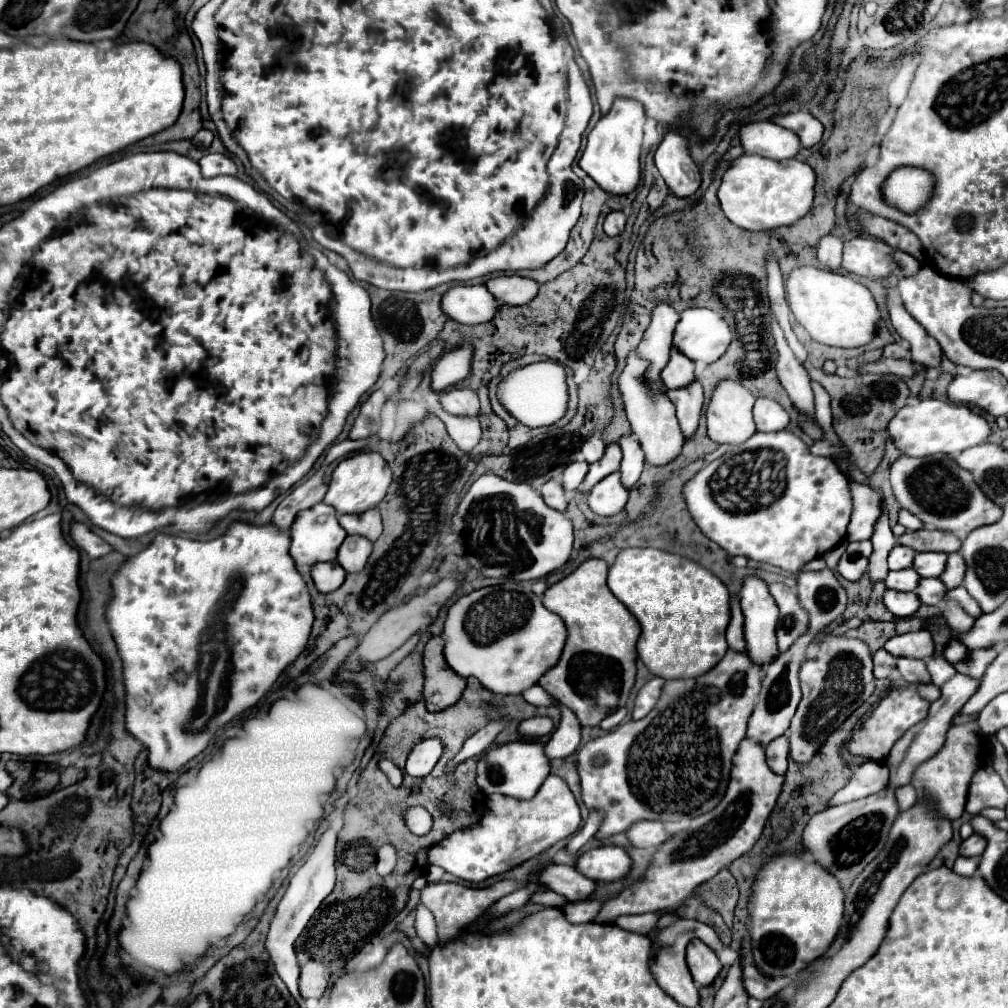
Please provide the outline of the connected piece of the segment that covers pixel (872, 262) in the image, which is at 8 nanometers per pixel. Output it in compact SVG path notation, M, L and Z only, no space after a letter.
M858 235L850 241L844 241L844 255L842 255L842 267L848 273L870 277L870 279L884 279L890 275L896 277L910 277L918 273L922 267L918 259L912 255L892 249L880 239Z

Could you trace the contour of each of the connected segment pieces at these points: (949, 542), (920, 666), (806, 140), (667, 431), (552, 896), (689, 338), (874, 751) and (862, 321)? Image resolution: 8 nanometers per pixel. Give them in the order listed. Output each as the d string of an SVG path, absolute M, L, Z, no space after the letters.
M918 529L918 531L904 533L902 537L898 537L898 543L914 549L916 553L920 551L952 553L960 549L960 539L956 535L942 533L942 531L930 531L930 529Z
M900 657L896 667L908 683L932 683L932 679L928 675L928 669L926 669L926 661L922 661L922 659Z
M790 111L790 113L780 113L770 117L770 121L774 121L780 127L786 127L790 131L794 131L800 137L800 145L802 147L814 147L816 143L822 141L822 123L812 117L808 111Z
M636 351L628 353L626 367L618 377L618 391L622 395L622 403L624 403L628 421L632 425L632 433L634 433L636 441L642 445L642 451L646 453L646 461L652 465L666 465L680 453L680 449L684 445L684 435L680 431L676 411L674 411L668 395L662 391L654 391L648 385L648 381L644 379L648 365L650 363L646 359L642 359Z
M536 891L530 897L530 903L538 903L538 905L550 905L550 907L564 907L566 899L554 891Z
M686 309L674 331L674 345L692 361L714 363L732 341L730 327L712 309Z
M914 687L888 691L888 695L880 701L880 705L870 715L870 719L864 723L864 727L860 731L854 731L854 735L846 743L846 747L844 747L846 757L850 761L856 761L858 757L868 757L874 761L886 757L888 751L892 749L892 745L896 743L896 739L900 739L900 735L904 735L904 731L908 731L908 727L916 725L920 719L924 719L924 715L928 715L928 707L930 707L930 703L924 701L916 693Z
M798 267L786 279L786 299L796 321L818 343L830 347L862 347L872 341L880 319L872 293L848 275L816 267Z

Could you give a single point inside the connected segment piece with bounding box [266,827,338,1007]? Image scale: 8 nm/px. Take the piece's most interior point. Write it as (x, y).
(313, 882)

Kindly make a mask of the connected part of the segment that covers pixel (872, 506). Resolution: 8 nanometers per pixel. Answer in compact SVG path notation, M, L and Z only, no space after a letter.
M850 481L852 497L854 497L854 513L848 525L848 541L864 541L874 533L874 523L880 517L880 495L870 487L862 487Z

